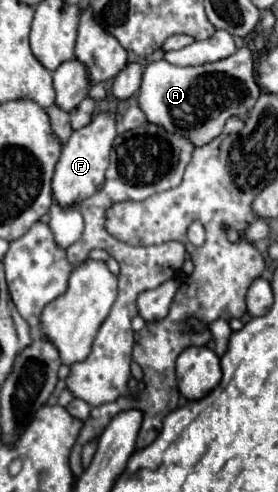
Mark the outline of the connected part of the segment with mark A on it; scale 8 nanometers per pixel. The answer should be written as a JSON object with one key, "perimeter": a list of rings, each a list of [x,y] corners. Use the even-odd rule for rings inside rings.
{"perimeter":[[[240,47],[228,59],[200,67],[176,67],[164,59],[148,63],[138,93],[138,105],[150,123],[160,123],[168,131],[180,131],[200,147],[220,135],[228,117],[236,115],[246,119],[258,97],[260,87],[254,77],[254,55],[250,49]]]}

